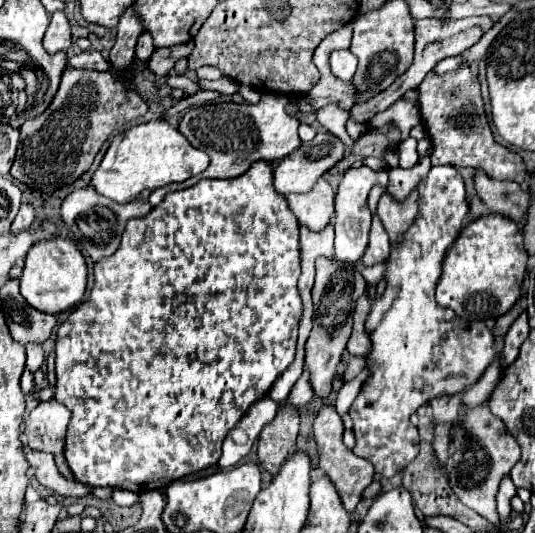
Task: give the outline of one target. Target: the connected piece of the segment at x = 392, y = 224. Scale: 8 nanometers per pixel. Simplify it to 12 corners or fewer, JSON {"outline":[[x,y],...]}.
{"outline":[[418,192],[402,204],[382,194],[378,216],[396,248],[418,214]]}

